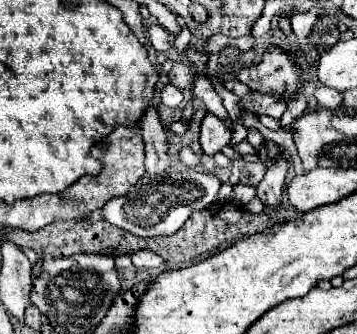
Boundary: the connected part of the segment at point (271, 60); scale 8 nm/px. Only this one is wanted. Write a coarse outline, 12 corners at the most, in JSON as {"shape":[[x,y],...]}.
{"shape":[[269,47],[239,69],[253,91],[291,99],[301,89],[293,57]]}

